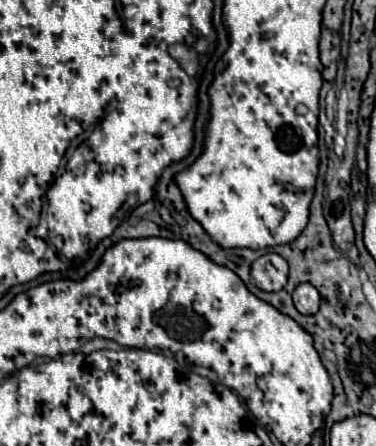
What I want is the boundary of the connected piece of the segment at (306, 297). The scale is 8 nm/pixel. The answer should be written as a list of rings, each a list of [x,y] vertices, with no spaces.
[[[298,284],[294,290],[294,306],[300,314],[316,314],[320,306],[320,294],[312,284]]]

